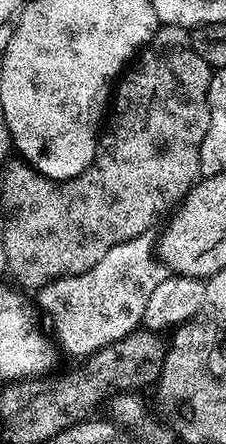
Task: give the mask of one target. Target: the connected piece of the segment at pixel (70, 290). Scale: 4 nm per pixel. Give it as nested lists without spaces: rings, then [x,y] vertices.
[[[142,236],[132,238],[131,246],[126,242],[115,244],[115,248],[111,248],[111,252],[107,252],[107,256],[103,256],[103,260],[99,260],[99,264],[87,272],[56,278],[54,282],[49,282],[36,291],[36,305],[49,313],[54,328],[61,333],[61,338],[69,345],[71,353],[90,356],[97,350],[122,340],[142,325],[144,308],[155,284],[167,276],[164,265],[155,268],[155,264],[147,260],[149,241],[148,237]]]

